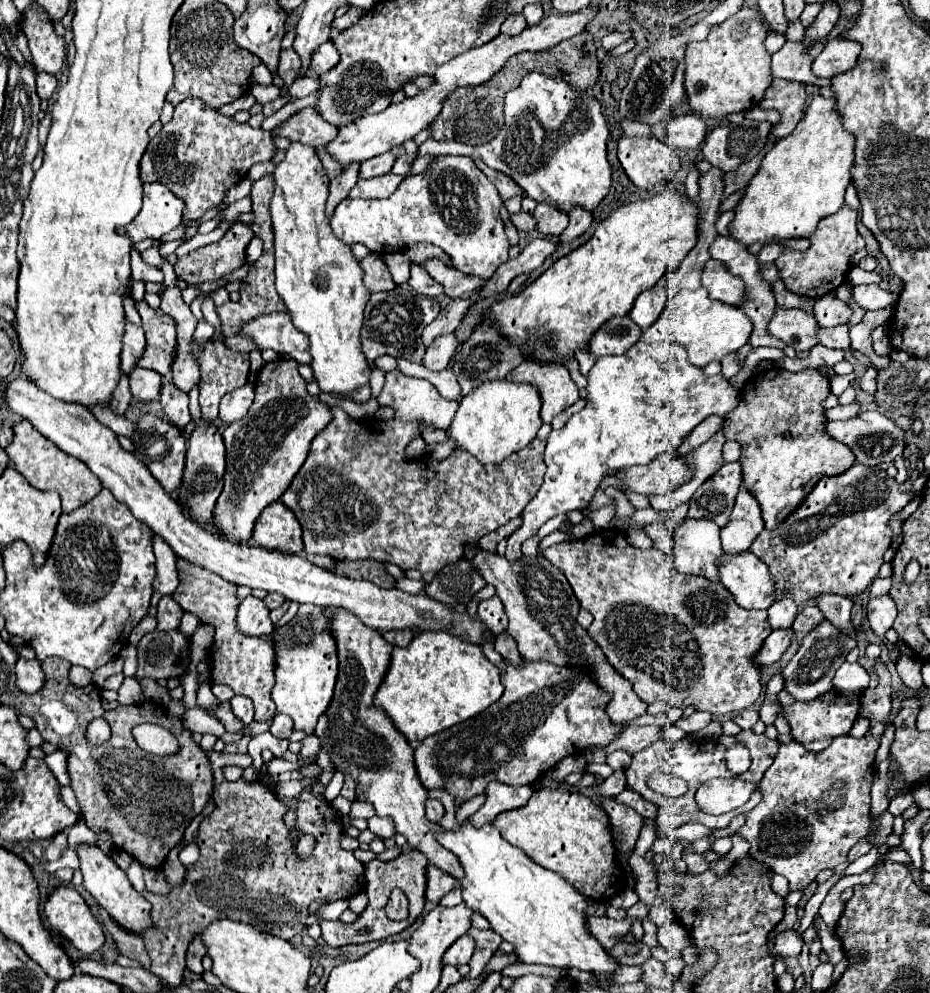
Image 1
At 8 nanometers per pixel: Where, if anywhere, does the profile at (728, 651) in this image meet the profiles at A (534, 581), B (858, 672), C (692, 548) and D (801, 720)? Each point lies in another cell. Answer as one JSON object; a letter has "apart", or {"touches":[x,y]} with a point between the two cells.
{"A":{"touches":[614,668]},"B":"apart","C":{"touches":[696,575]},"D":"apart"}

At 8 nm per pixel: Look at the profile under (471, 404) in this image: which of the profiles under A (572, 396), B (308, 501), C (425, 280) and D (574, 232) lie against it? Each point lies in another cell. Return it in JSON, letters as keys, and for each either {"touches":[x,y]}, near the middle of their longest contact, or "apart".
{"A":{"touches":[537,388]},"B":{"touches":[491,463]},"C":"apart","D":"apart"}

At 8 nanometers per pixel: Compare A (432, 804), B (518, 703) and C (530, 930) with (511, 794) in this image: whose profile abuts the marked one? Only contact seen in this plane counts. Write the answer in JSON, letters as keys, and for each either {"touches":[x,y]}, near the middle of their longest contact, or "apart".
{"A":"apart","B":{"touches":[505,783]},"C":{"touches":[478,826]}}

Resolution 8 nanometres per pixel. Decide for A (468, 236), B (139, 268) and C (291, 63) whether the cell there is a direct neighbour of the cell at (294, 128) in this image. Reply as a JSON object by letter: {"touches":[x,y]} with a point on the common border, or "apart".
{"A":"apart","B":"apart","C":"apart"}

